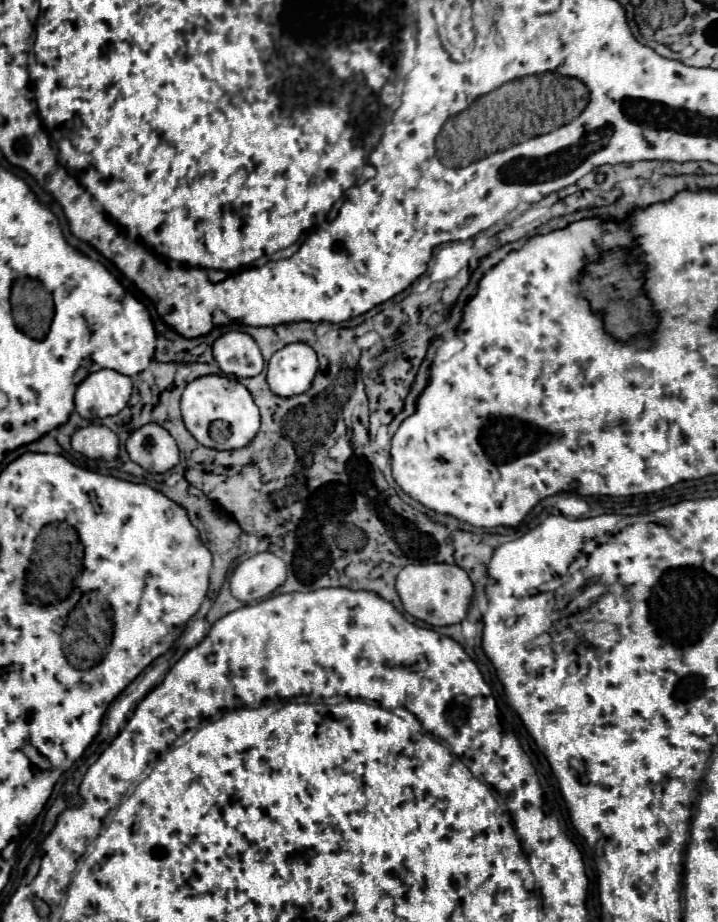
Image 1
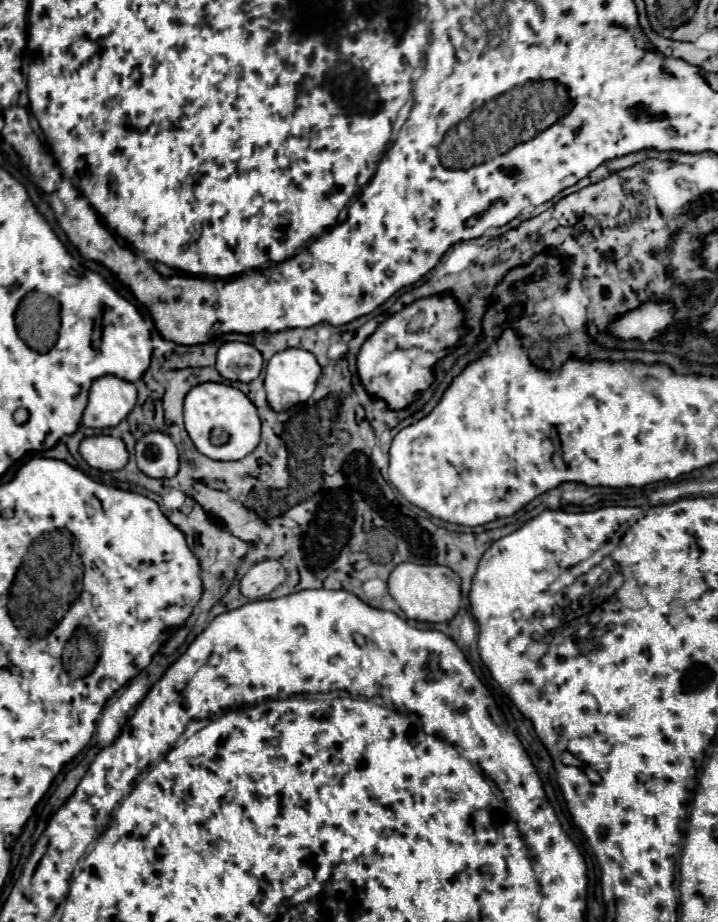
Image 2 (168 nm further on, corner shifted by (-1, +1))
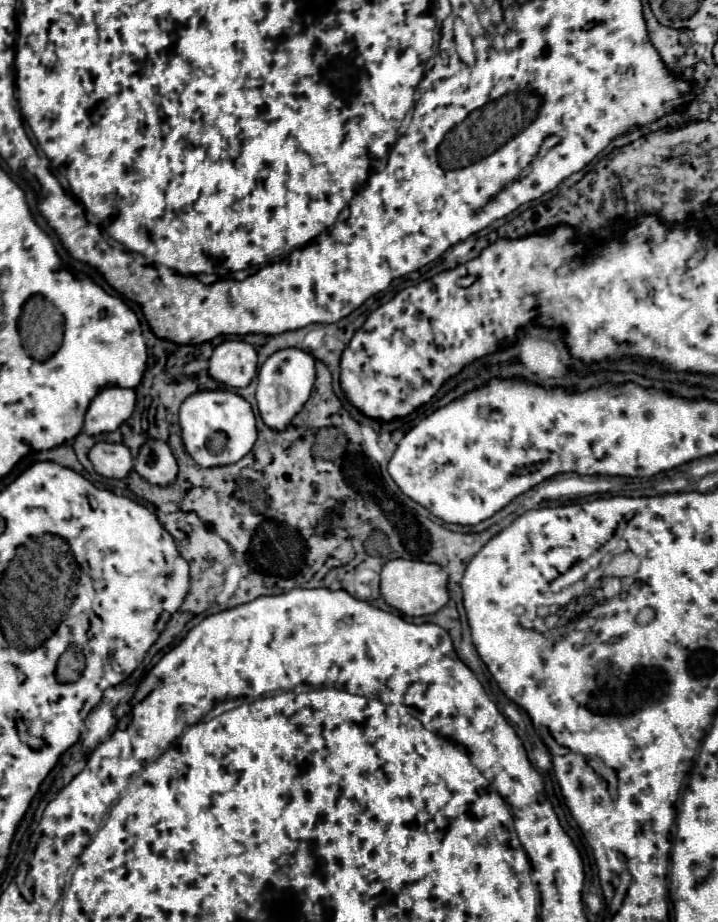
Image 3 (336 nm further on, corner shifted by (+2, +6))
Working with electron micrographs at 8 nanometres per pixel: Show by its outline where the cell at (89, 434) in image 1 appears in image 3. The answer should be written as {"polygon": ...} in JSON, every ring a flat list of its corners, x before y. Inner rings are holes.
{"polygon":[[97,442,89,452,95,472,105,478,125,478,133,470,133,456,123,444]]}

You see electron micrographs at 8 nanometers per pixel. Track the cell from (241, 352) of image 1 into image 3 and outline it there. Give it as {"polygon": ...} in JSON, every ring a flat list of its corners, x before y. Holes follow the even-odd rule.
{"polygon":[[225,340,209,358,209,376,229,388,245,388,257,374,257,352,243,340]]}

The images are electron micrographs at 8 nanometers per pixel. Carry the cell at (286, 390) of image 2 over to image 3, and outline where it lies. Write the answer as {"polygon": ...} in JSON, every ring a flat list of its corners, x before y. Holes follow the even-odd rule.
{"polygon":[[285,348,275,352,265,360,265,364,259,368,257,376,257,408,263,418,263,422,271,430,285,430,289,422,295,418,295,414,301,410,301,406,307,402,313,382,315,382,315,358,309,352,303,352,299,348]]}

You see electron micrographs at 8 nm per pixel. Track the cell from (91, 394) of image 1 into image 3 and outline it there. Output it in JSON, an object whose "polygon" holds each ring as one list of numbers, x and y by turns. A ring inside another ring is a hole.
{"polygon":[[105,388,101,390,85,416,83,432,87,436,97,436,103,432,117,430,129,414,133,414,135,392,129,388]]}

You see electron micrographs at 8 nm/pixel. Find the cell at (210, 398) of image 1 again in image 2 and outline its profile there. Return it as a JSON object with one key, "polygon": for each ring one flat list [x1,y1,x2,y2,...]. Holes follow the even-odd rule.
{"polygon":[[200,383,184,399,184,423,196,449,216,461,246,457,260,443,260,417,252,401,228,383]]}

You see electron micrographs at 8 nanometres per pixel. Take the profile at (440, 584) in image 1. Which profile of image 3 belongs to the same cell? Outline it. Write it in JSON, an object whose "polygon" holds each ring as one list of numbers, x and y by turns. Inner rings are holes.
{"polygon":[[389,560,381,570,381,596,391,608,403,612,405,616,435,614,449,600,447,574,441,566,421,560]]}

